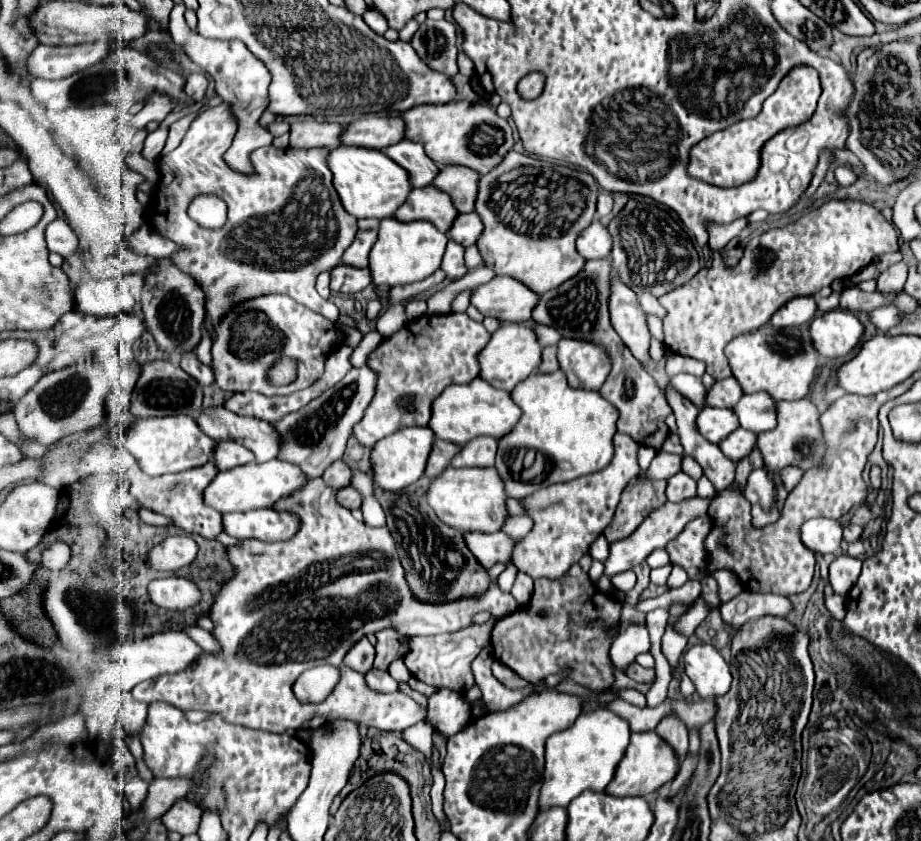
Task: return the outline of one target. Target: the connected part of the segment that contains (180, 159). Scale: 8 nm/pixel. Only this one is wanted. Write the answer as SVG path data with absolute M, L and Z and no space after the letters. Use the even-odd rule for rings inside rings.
M214 106L200 114L192 126L188 128L186 136L182 138L180 146L172 150L170 154L164 154L158 158L158 170L160 170L160 182L156 186L154 198L162 198L162 204L168 204L164 210L154 210L150 216L150 222L158 222L154 230L172 240L180 250L176 250L170 260L186 274L190 274L206 292L206 318L208 328L214 334L214 326L222 322L222 318L238 306L238 302L246 302L246 298L258 298L260 294L288 294L302 306L322 314L330 322L338 322L338 308L324 300L316 292L316 276L324 270L332 270L338 266L344 250L354 242L354 236L358 232L356 218L350 216L332 188L332 174L326 166L328 148L308 148L308 150L294 150L294 148L258 148L254 154L250 154L254 174L238 174L236 170L230 170L224 162L226 150L232 146L236 134L236 124L230 116L230 106ZM200 194L216 194L222 198L228 206L228 220L222 228L210 230L202 228L188 216L188 204L192 198Z

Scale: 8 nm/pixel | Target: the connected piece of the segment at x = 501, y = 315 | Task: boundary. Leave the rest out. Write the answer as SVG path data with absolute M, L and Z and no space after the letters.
M494 276L490 282L472 288L470 296L472 306L500 322L530 320L536 302L538 294L510 276Z

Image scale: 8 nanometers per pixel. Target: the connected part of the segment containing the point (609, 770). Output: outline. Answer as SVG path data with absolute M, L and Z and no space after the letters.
M594 710L580 714L570 728L548 736L544 782L538 802L540 808L550 806L566 808L576 796L580 796L586 790L602 792L606 784L612 780L614 770L628 746L628 740L630 740L628 724L610 710Z

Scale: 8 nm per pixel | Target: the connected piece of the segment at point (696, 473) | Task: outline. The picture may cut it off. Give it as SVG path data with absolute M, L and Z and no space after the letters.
M684 456L684 458L682 458L682 470L684 470L688 476L692 476L694 480L698 480L698 478L702 476L702 468L700 468L690 456Z

